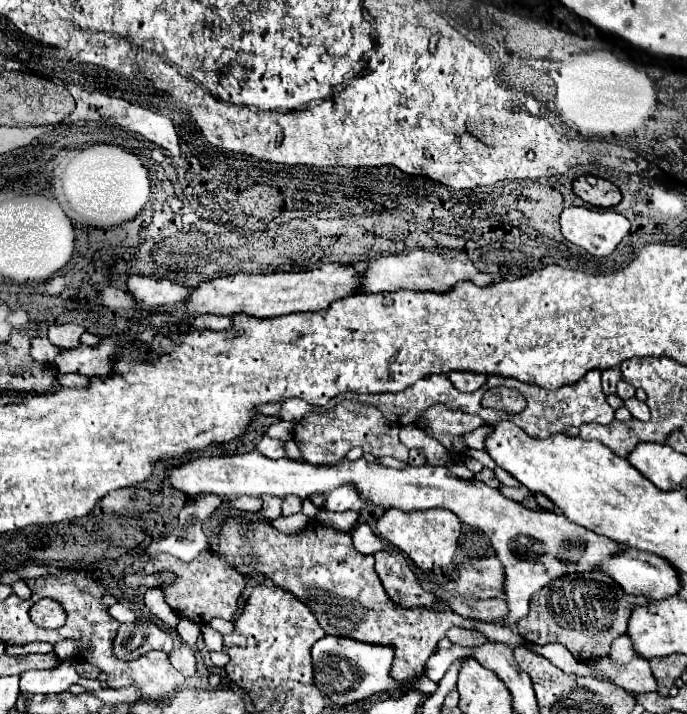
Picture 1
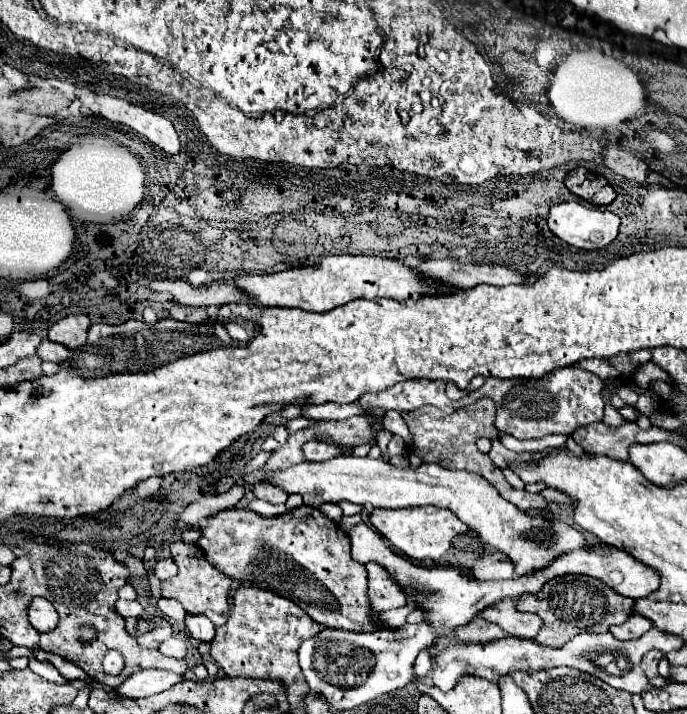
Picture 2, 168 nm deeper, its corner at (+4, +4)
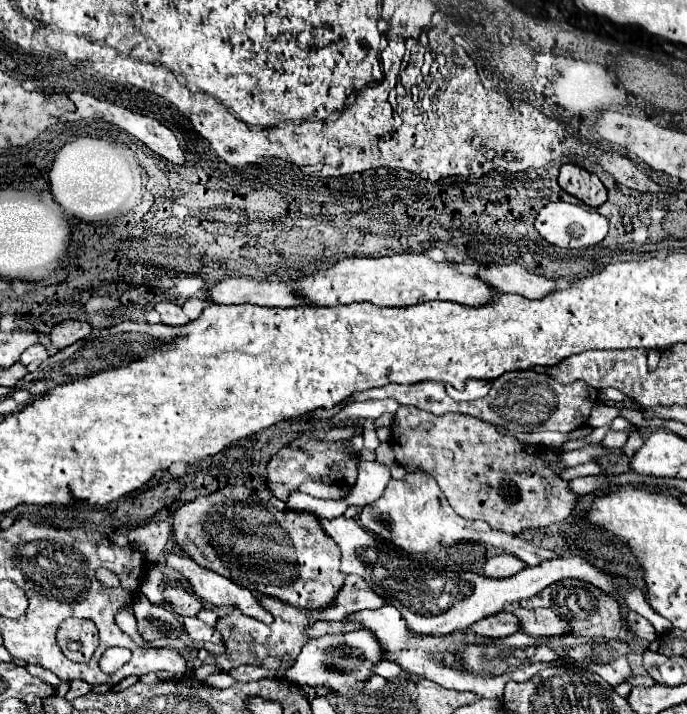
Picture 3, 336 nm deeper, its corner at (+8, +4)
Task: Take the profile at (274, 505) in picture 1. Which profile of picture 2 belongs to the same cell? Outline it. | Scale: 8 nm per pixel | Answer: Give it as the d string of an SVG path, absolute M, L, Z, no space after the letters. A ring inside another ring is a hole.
M261 482L253 488L253 494L261 500L267 500L267 502L273 502L273 504L285 504L287 502L287 492L283 492L283 488L277 488L275 484L271 482Z

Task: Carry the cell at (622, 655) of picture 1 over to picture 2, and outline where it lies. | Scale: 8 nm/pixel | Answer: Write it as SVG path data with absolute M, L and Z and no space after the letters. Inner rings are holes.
M631 614L625 624L613 626L613 628L609 628L609 632L619 640L633 640L637 636L643 636L651 628L653 628L651 620L647 620L645 616L639 616L639 614Z

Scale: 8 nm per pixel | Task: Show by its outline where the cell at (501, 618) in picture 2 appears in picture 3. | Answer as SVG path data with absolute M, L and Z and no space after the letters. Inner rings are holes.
M507 604L505 612L511 612L519 618L519 630L529 636L559 636L567 634L567 620L557 616L549 608L539 610L525 610L519 604Z

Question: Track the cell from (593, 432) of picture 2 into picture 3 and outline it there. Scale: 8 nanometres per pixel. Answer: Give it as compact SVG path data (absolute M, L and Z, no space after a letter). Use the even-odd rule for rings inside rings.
M609 430L609 432L605 434L605 438L603 438L601 444L607 446L607 448L623 450L625 444L627 444L627 434L625 434L625 432L613 432L613 430Z

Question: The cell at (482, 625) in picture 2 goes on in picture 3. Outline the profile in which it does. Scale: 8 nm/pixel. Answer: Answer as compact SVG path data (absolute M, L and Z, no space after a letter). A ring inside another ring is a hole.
M499 612L495 616L487 616L483 620L479 620L477 624L471 626L471 632L477 636L485 636L485 638L503 638L509 636L513 632L519 630L519 622L517 616L509 614L509 612Z

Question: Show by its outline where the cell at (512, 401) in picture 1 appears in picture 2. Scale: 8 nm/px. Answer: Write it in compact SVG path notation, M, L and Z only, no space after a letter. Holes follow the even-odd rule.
M481 398L477 400L475 404L467 406L467 408L459 408L455 410L453 414L443 414L439 412L439 408L419 408L415 412L405 412L401 414L405 424L409 426L409 432L413 436L413 450L423 462L433 462L433 464L439 464L443 468L455 468L455 470L467 470L467 472L473 472L473 474L479 474L483 476L487 482L491 482L499 494L515 504L521 512L529 512L531 510L547 510L547 500L541 496L541 494L529 494L527 490L515 490L503 476L501 468L497 468L489 454L483 454L479 452L477 448L477 438L483 436L483 438L489 438L489 440L497 440L499 438L499 432L497 428L493 426L495 422L495 404L491 402L491 398Z

